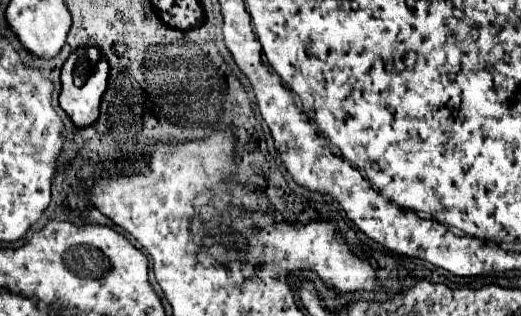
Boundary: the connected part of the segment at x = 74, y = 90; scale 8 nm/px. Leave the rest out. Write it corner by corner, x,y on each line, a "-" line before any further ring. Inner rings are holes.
83,45
69,55
69,59
65,61
63,71
61,71
59,105
63,107
63,111
71,117
71,121
75,125
87,127
97,121
101,97
107,91
107,79
109,79
109,61
107,61
107,57
103,57
103,51
99,47

